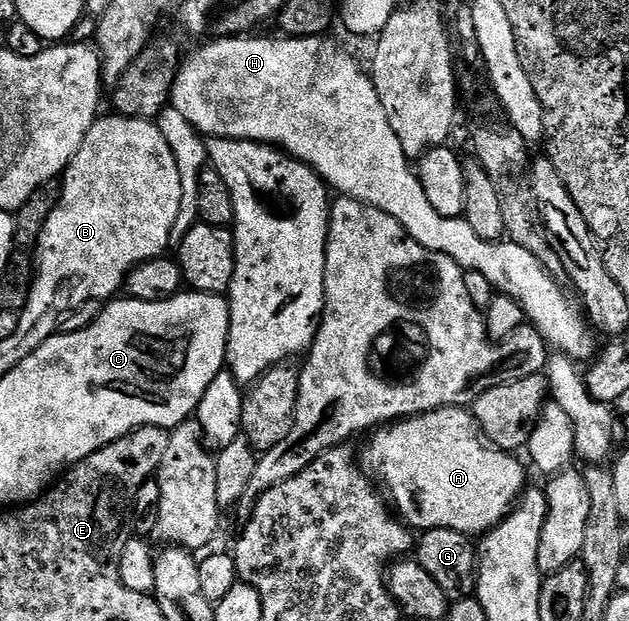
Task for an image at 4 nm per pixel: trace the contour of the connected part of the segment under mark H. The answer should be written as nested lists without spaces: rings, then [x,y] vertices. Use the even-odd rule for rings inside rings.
[[[258,35],[220,37],[202,43],[206,45],[200,46],[186,62],[181,62],[178,73],[174,76],[169,104],[180,111],[180,115],[184,115],[184,119],[188,119],[188,123],[192,123],[203,135],[224,137],[228,141],[260,141],[281,147],[290,156],[312,166],[333,192],[335,189],[335,194],[363,201],[392,215],[392,219],[396,219],[396,223],[400,223],[400,227],[404,227],[404,231],[408,231],[416,243],[428,247],[428,251],[448,255],[448,259],[455,261],[466,273],[480,271],[480,275],[484,275],[484,279],[488,279],[488,283],[492,283],[499,294],[520,303],[527,322],[555,350],[579,363],[589,362],[595,356],[595,334],[579,302],[569,292],[566,294],[562,290],[563,286],[555,281],[554,276],[542,266],[540,259],[536,259],[536,255],[524,251],[524,247],[509,239],[480,239],[480,235],[472,231],[465,216],[445,217],[436,211],[436,207],[432,207],[432,203],[428,203],[428,195],[424,195],[424,187],[412,168],[411,158],[404,155],[404,147],[400,147],[400,139],[396,139],[396,131],[392,131],[392,123],[388,123],[388,115],[384,115],[380,95],[376,95],[373,76],[358,66],[358,61],[352,54],[345,53],[336,42],[329,41],[330,37],[326,35],[254,36]]]

